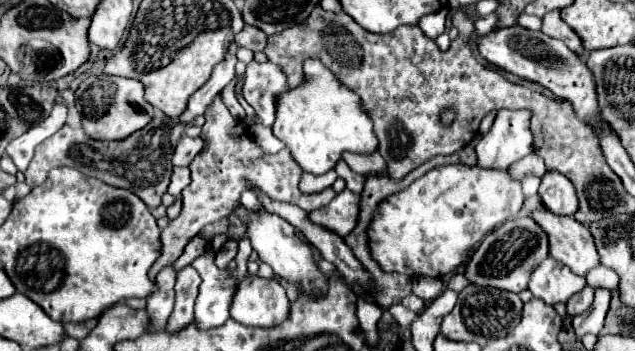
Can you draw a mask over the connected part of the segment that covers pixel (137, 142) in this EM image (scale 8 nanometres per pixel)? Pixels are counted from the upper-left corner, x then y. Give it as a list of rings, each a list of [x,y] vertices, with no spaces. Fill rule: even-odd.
[[[167,118],[163,124],[153,122],[149,128],[143,128],[143,132],[135,132],[135,136],[129,136],[123,142],[99,142],[89,138],[81,128],[75,130],[65,124],[57,134],[39,144],[29,168],[25,170],[25,182],[31,188],[39,186],[43,184],[51,168],[69,166],[81,170],[87,176],[99,178],[111,186],[131,190],[149,206],[149,210],[155,210],[161,204],[161,196],[169,186],[173,168],[171,156],[183,130],[185,124],[179,124],[177,118]]]

